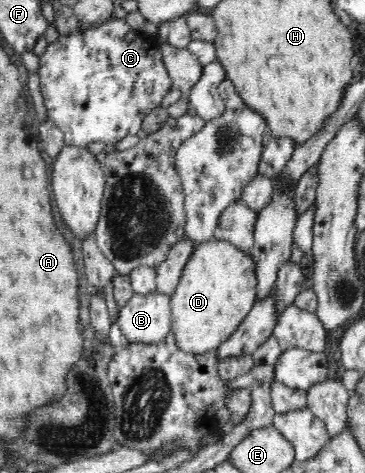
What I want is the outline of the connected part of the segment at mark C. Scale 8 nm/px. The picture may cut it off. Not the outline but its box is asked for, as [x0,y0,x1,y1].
[39,18,173,143]

